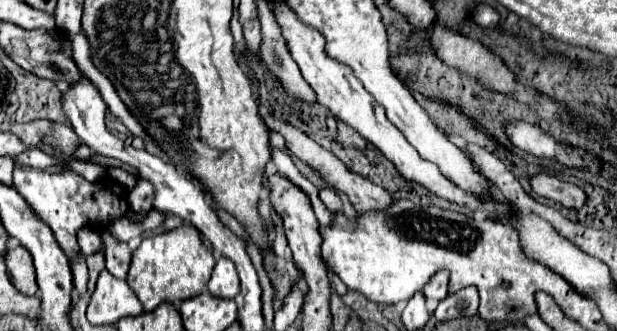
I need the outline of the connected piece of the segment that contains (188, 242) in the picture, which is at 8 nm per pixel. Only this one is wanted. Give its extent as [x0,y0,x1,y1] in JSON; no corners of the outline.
[126,225,214,311]

